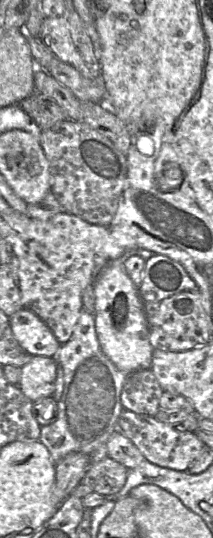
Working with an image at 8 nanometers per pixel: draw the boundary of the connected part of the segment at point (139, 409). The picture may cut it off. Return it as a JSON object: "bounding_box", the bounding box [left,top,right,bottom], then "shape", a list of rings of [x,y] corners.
{"bounding_box":[120,368,161,417],"shape":[[[151,368],[130,373],[125,380],[120,400],[131,412],[154,417],[160,410],[161,389]]]}

